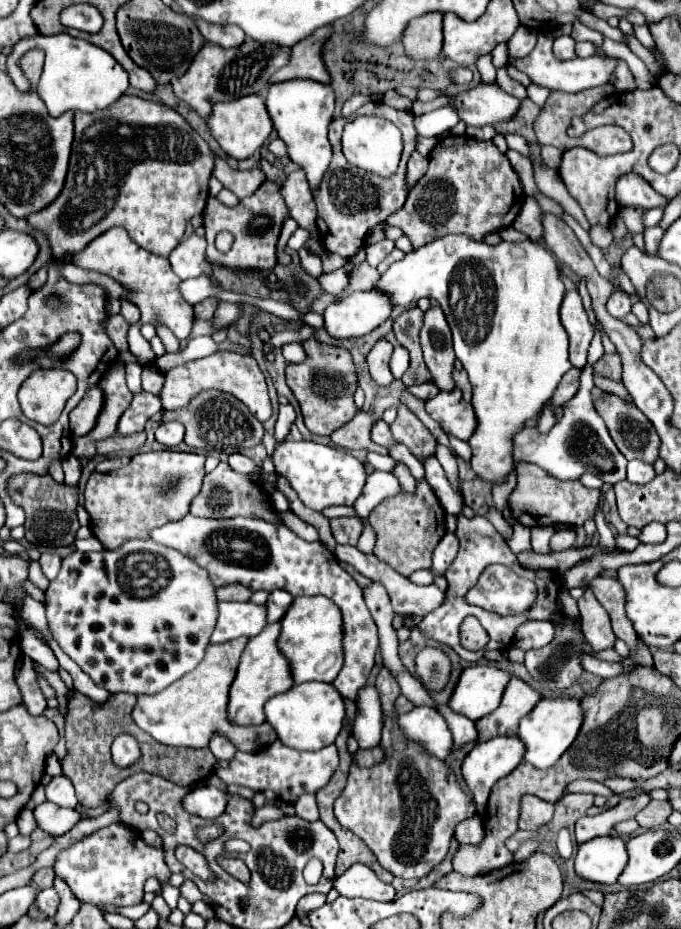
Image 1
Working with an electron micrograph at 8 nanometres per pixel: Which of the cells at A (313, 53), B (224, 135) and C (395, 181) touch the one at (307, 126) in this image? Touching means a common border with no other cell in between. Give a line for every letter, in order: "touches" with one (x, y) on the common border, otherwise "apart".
A: touches (301, 78)
B: touches (268, 111)
C: touches (331, 155)

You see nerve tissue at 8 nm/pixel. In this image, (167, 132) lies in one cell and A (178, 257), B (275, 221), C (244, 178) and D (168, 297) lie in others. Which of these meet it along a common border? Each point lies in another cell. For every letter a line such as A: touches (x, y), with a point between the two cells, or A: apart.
A: touches (173, 249)
B: touches (205, 205)
C: touches (213, 166)
D: touches (128, 236)

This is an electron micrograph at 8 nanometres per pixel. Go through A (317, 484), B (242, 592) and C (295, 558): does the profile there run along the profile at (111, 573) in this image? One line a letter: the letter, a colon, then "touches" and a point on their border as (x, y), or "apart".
A: apart
B: touches (216, 595)
C: touches (189, 557)

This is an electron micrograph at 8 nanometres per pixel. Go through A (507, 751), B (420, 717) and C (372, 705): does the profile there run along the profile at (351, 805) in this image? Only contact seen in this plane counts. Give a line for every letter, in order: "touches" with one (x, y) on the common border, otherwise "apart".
A: touches (474, 802)
B: touches (417, 741)
C: touches (379, 699)

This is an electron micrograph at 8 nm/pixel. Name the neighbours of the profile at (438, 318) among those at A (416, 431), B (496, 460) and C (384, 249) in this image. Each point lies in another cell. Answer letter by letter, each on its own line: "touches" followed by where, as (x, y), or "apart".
A: apart
B: touches (448, 326)
C: apart

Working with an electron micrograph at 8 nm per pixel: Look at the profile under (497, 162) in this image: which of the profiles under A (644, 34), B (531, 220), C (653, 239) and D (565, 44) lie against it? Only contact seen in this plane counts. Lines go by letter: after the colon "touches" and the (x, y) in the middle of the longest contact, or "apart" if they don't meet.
A: apart
B: touches (519, 210)
C: apart
D: apart

